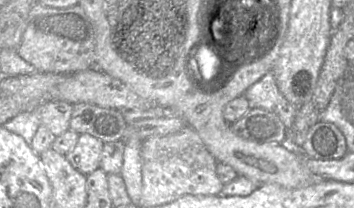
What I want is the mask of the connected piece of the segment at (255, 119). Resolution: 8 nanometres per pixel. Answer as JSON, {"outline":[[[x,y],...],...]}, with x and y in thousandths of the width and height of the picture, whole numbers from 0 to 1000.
{"outline":[[[706,519],[698,543],[655,591],[655,630],[686,668],[729,688],[802,688],[811,620],[785,553],[746,519]]]}

